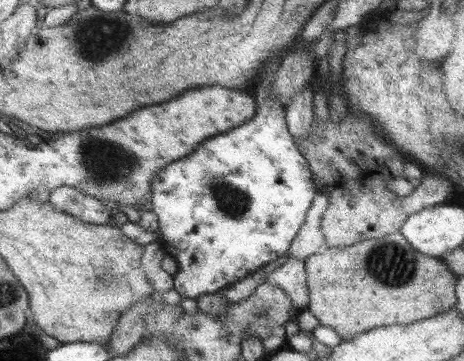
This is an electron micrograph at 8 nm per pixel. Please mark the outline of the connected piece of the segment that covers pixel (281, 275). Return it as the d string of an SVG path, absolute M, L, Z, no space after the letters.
M289 257L279 269L265 276L266 281L270 281L286 291L288 297L292 299L292 308L298 313L308 308L310 290L306 280L305 260Z

